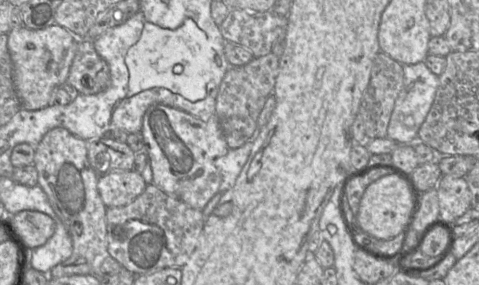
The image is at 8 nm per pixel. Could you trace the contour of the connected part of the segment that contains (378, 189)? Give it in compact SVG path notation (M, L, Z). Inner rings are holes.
M388 174L366 188L359 204L357 223L365 233L374 238L391 239L399 234L407 222L411 208L412 199L406 181L395 174Z

